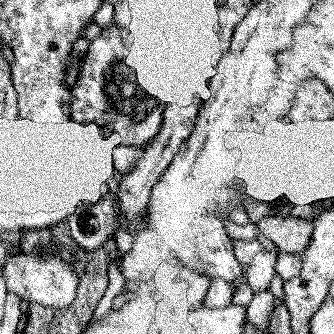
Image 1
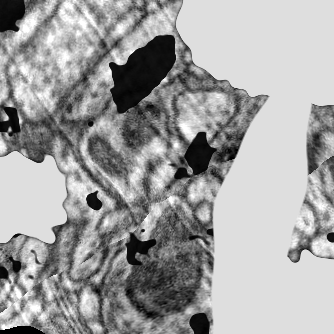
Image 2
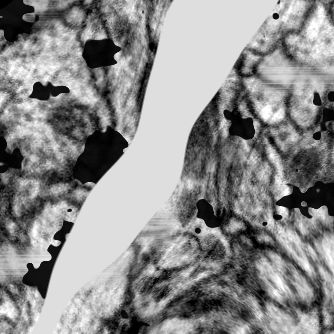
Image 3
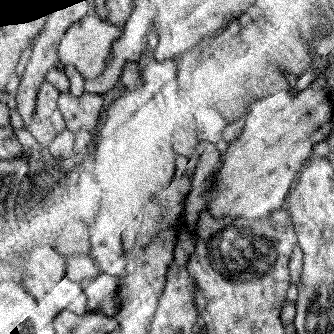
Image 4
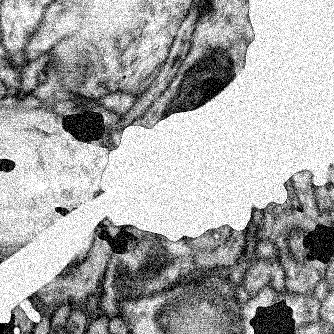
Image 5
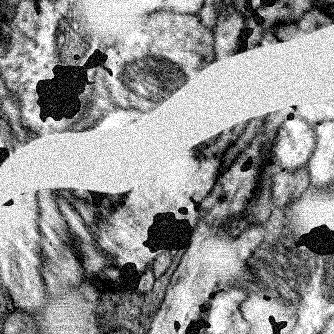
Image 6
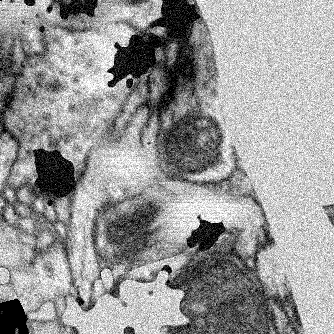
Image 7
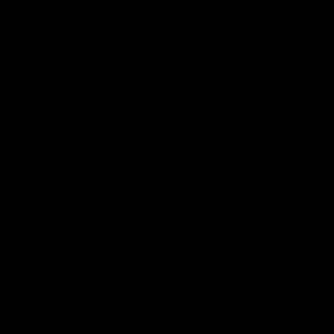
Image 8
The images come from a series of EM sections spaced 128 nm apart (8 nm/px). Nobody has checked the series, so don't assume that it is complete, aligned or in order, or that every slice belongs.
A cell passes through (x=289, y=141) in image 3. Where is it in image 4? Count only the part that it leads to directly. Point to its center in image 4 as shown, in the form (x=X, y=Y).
(x=74, y=239)

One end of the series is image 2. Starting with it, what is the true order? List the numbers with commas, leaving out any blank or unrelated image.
2, 7, 5, 3, 1, 4, 6

